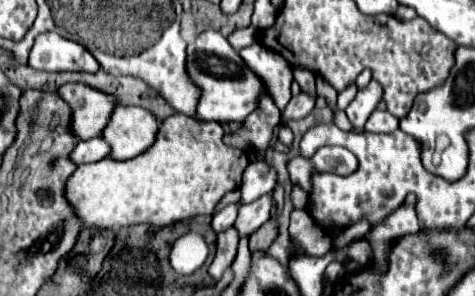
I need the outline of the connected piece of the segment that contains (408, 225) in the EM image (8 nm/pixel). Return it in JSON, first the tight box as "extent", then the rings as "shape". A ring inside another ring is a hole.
{"extent":[365,193,421,271],"shape":[[[409,193],[401,207],[397,207],[391,215],[387,215],[381,223],[377,223],[365,235],[373,249],[373,261],[381,271],[387,267],[389,241],[393,241],[395,237],[399,237],[403,233],[413,233],[413,231],[421,229],[417,213],[415,213],[415,203],[417,203],[417,197],[413,193]]]}

